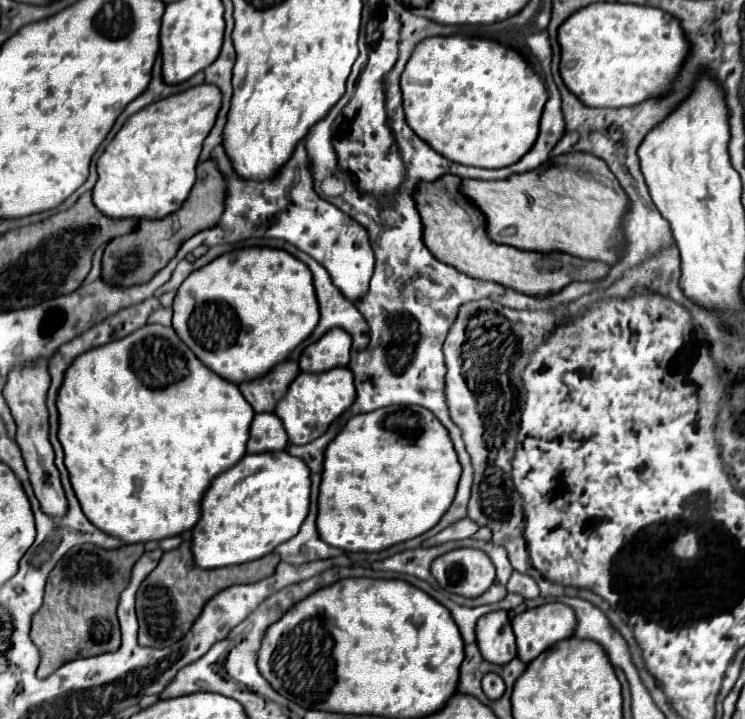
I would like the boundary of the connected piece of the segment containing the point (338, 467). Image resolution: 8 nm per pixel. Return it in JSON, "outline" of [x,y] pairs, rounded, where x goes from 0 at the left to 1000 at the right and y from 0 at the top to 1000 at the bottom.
{"outline":[[[514,566],[477,577],[439,619],[428,680],[428,741],[463,769],[509,769],[576,739],[605,705],[619,666],[619,644],[603,599],[570,566]]]}

